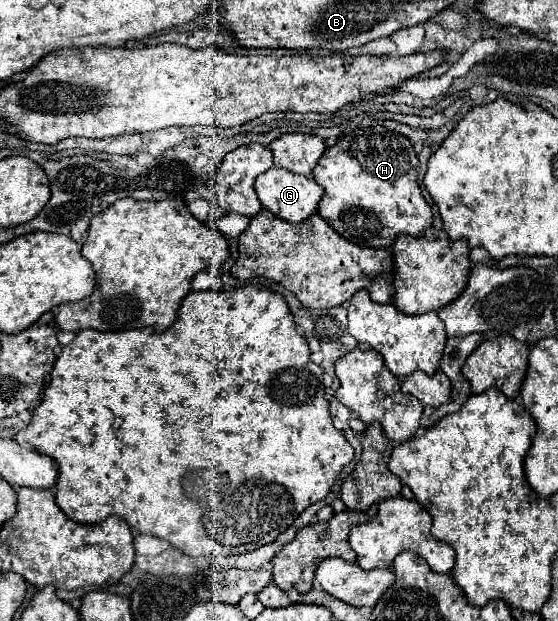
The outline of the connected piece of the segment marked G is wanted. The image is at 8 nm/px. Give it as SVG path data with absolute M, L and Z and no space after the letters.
M273 167L271 171L265 171L263 175L259 175L255 181L255 191L257 191L257 197L263 205L263 209L269 209L273 215L277 215L279 219L285 219L289 223L299 223L299 221L307 219L311 213L315 213L317 205L323 197L323 187L311 175L303 177L303 175L283 171L279 167Z

